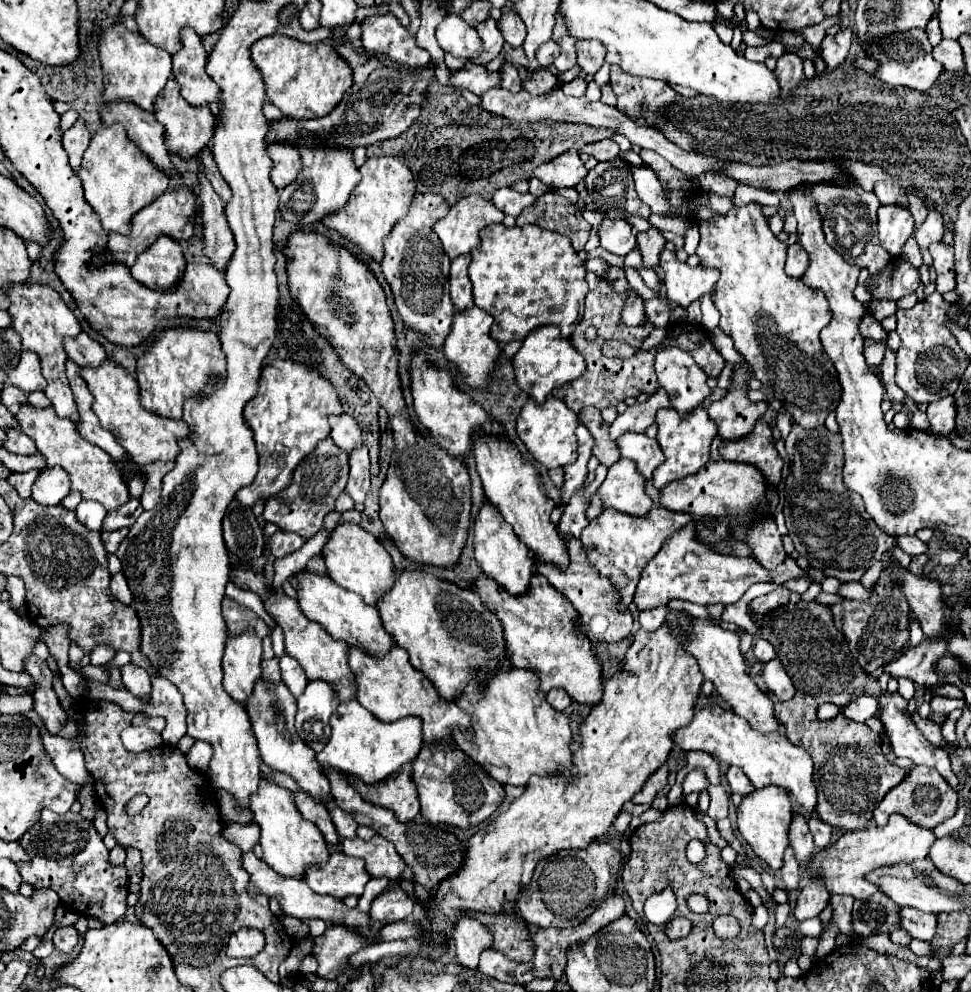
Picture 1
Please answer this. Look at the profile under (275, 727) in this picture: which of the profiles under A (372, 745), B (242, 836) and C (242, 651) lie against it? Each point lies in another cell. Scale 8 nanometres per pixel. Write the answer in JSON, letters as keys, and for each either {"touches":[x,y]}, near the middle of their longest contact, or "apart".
{"A":{"touches":[316,759]},"B":"apart","C":{"touches":[252,691]}}

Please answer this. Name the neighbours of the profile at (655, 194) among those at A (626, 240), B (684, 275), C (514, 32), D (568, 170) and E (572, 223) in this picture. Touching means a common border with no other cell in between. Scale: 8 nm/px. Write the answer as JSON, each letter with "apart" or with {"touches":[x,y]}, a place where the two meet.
{"A":"apart","B":"apart","C":"apart","D":"apart","E":"apart"}

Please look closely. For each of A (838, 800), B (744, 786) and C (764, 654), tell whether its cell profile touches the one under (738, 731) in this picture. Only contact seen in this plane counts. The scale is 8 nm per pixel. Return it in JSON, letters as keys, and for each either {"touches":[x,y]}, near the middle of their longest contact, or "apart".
{"A":{"touches":[813,771]},"B":{"touches":[745,774]},"C":"apart"}

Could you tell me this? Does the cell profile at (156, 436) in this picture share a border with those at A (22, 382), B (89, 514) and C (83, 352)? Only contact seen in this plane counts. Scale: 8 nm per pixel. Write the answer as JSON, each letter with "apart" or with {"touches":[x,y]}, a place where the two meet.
{"A":"apart","B":"apart","C":{"touches":[94,367]}}

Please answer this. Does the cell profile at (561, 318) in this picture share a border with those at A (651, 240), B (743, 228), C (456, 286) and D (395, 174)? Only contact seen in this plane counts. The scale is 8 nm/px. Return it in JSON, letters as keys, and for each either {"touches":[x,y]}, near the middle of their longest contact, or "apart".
{"A":"apart","B":"apart","C":{"touches":[470,281]},"D":"apart"}

